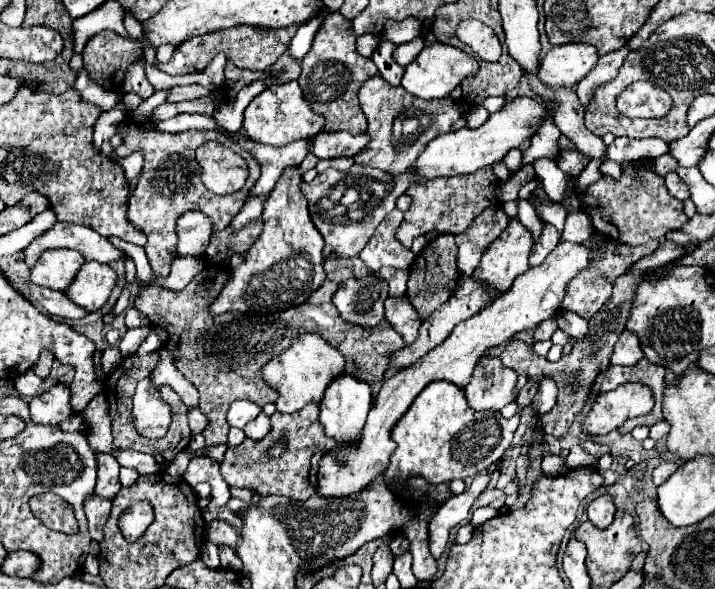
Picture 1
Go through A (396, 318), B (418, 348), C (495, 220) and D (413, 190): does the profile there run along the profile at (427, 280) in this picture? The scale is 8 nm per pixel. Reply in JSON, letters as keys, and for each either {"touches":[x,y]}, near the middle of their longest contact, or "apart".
{"A":{"touches":[413,307]},"B":{"touches":[446,301]},"C":{"touches":[456,256]},"D":{"touches":[446,232]}}

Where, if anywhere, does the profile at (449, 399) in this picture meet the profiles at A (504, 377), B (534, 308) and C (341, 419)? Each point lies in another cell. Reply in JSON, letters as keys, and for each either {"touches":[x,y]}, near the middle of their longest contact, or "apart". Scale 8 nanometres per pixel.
{"A":{"touches":[476,410]},"B":{"touches":[407,410]},"C":"apart"}

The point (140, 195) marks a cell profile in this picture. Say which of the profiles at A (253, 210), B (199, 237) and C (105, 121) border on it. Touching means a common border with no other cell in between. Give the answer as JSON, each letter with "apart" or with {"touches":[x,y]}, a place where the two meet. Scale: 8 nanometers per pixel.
{"A":{"touches":[237,214]},"B":{"touches":[181,216]},"C":{"touches":[120,122]}}

